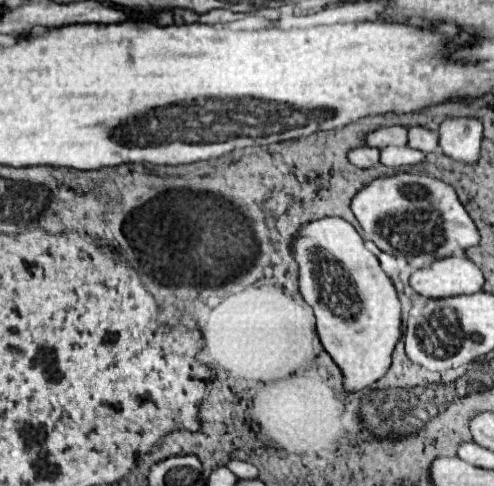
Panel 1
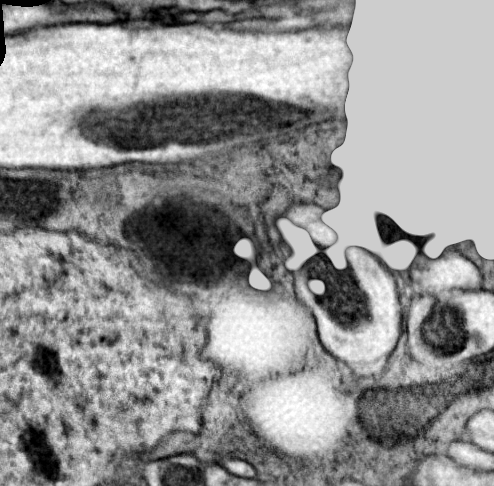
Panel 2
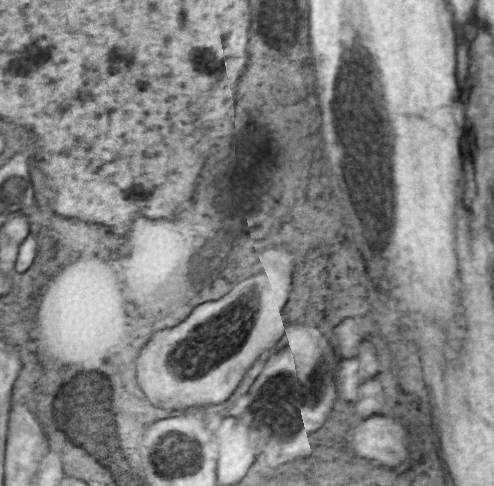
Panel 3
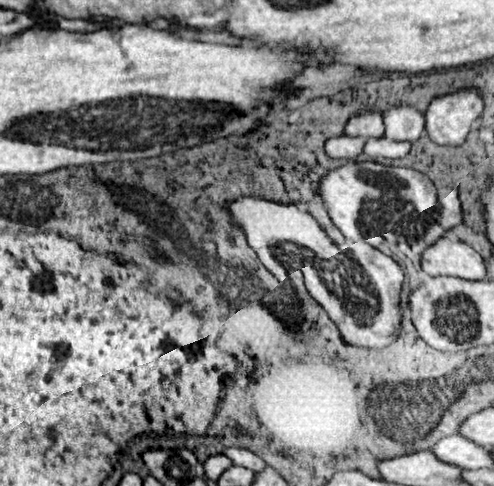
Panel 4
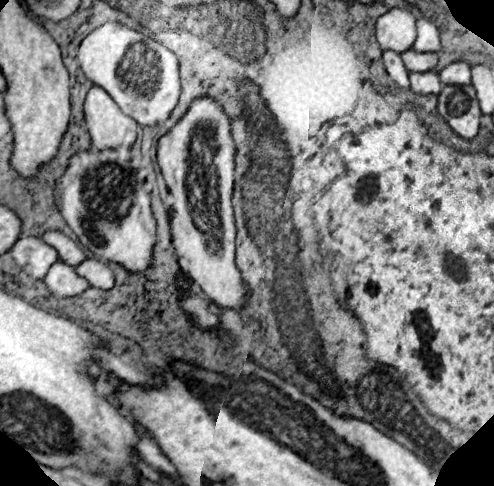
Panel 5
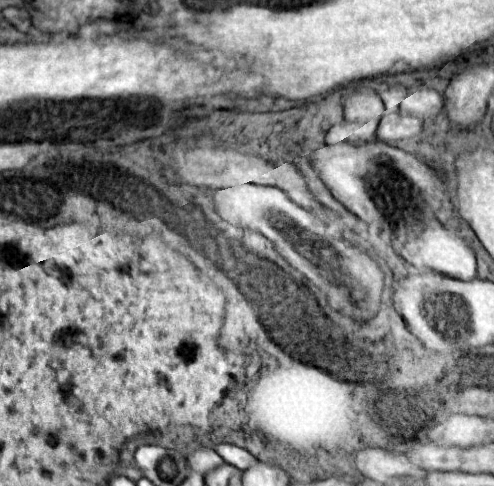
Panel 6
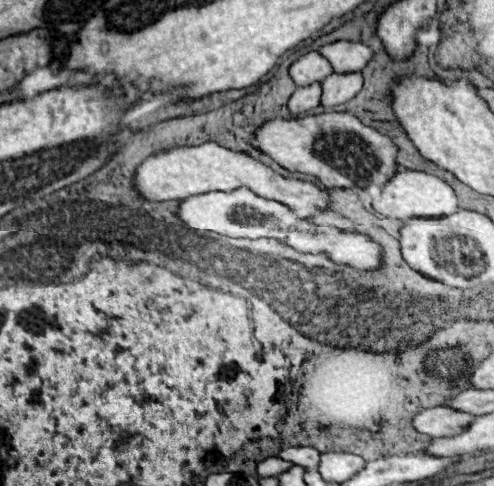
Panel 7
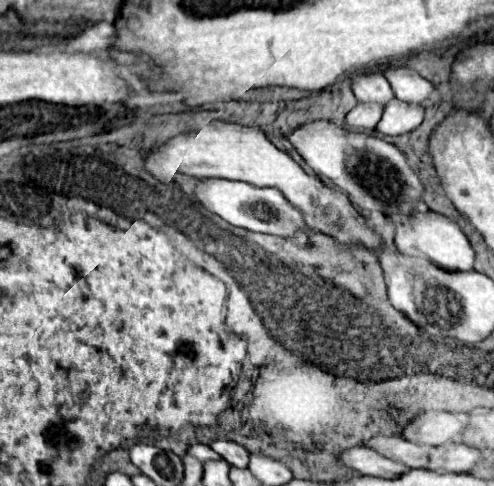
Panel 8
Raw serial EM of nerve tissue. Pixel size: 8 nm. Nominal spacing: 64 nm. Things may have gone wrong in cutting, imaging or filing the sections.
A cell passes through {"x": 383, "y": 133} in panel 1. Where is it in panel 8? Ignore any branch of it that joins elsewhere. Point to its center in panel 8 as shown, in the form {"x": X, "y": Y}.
{"x": 375, "y": 87}

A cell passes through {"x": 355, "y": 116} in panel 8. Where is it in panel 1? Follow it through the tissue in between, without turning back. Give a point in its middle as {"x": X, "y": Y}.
{"x": 363, "y": 158}

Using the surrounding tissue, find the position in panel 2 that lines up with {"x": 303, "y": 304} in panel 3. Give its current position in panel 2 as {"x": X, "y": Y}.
{"x": 321, "y": 189}

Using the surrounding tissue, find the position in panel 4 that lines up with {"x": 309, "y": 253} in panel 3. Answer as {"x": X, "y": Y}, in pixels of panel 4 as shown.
{"x": 260, "y": 186}

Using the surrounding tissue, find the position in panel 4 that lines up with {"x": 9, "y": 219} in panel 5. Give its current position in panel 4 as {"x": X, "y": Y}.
{"x": 445, "y": 131}

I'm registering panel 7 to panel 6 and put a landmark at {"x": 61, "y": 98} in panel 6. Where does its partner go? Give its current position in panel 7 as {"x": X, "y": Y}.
{"x": 22, "y": 154}

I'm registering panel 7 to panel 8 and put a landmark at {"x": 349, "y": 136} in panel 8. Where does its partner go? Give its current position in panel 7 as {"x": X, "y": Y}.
{"x": 298, "y": 118}

